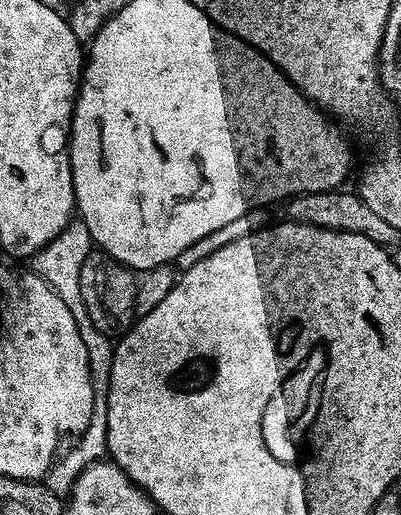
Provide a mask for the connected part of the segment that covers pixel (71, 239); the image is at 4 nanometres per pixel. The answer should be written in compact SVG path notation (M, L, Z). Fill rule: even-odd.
M76 219L73 220L72 224L67 225L47 247L40 250L34 257L34 262L36 261L34 272L66 302L74 315L74 323L78 323L78 331L88 348L92 386L94 387L94 411L90 415L90 423L82 436L73 444L76 446L73 449L68 451L66 449L61 452L58 460L48 471L46 478L48 490L61 499L71 498L79 476L108 453L108 388L110 387L114 341L109 334L98 331L98 327L94 327L94 323L82 303L82 291L80 290L82 263L86 263L86 259L93 252L94 242L90 231L86 228L83 221Z

